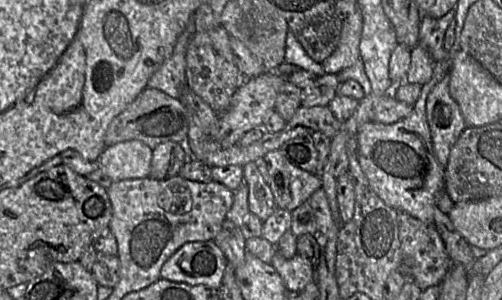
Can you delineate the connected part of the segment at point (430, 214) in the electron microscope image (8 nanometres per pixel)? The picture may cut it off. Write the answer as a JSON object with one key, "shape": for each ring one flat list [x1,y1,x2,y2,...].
{"shape":[[452,61,434,63,431,80,421,86,421,94,412,106,411,114,395,123,383,124,374,121,364,123,356,132,357,154,360,166,373,191,390,207,407,212,425,223,434,223,434,210,438,194,445,188,445,168,434,155,431,131,426,117,426,99,433,87,450,73]]}

